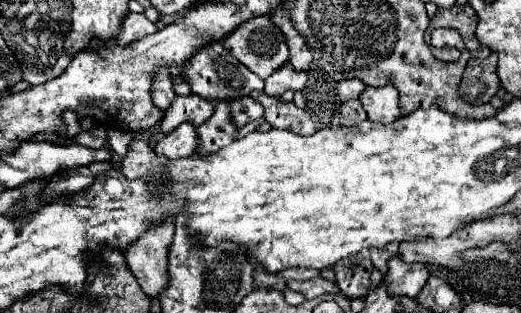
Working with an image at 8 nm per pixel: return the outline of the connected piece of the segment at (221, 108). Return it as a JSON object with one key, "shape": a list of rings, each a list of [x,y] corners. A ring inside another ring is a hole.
{"shape":[[[228,99],[214,101],[212,117],[206,123],[196,127],[196,135],[198,135],[196,155],[216,153],[224,145],[230,145],[232,141],[236,141],[238,127],[230,115],[230,103],[232,101],[228,101]]]}

